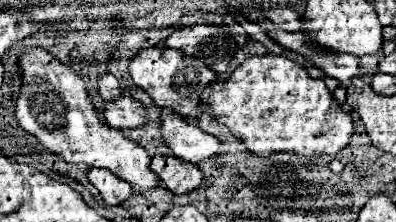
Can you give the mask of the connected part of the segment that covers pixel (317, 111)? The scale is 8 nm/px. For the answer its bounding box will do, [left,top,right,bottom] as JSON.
[207,55,353,157]

